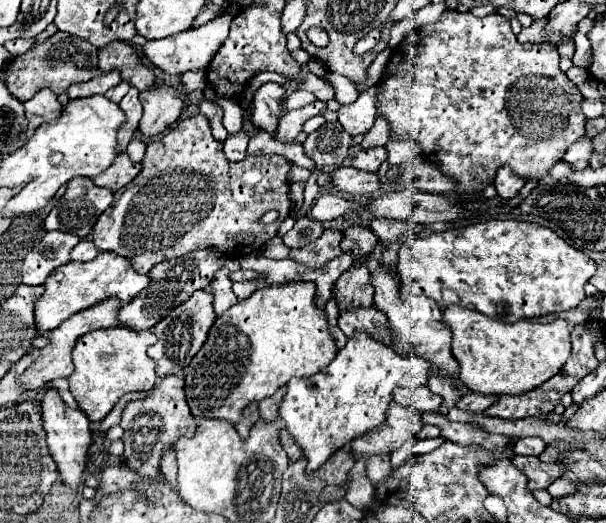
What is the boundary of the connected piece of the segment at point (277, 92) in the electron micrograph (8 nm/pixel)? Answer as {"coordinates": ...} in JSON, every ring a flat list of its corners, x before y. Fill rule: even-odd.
{"coordinates":[[266,82,254,92,250,112,252,112,252,122,256,124,256,128,262,128,262,130,268,130,270,134,274,134,278,120,282,116,284,94,286,94,286,90,274,82]]}

